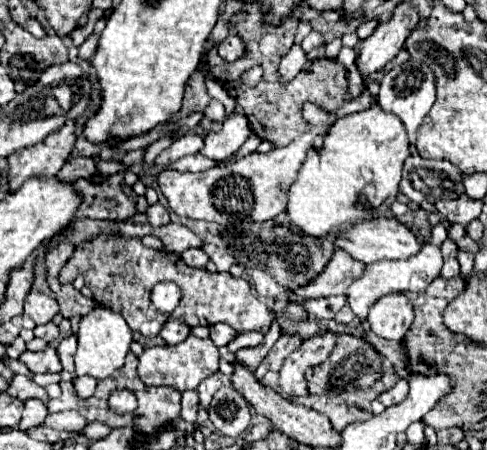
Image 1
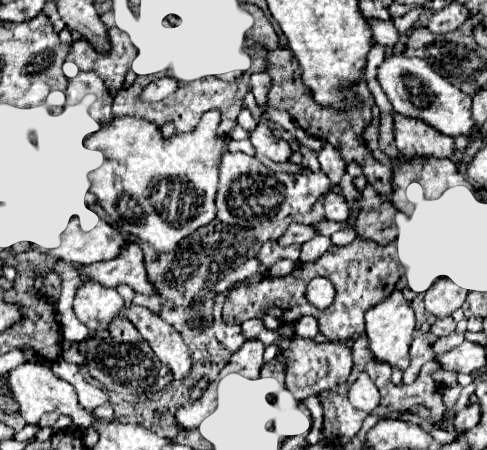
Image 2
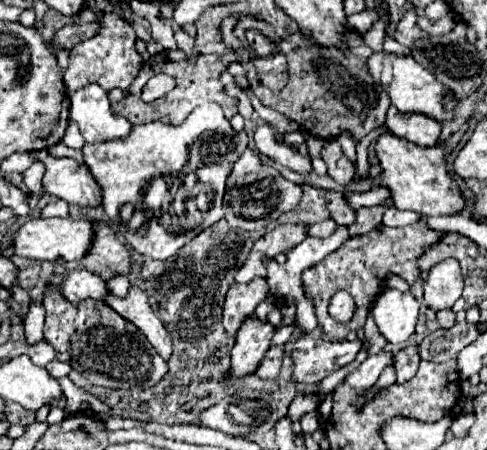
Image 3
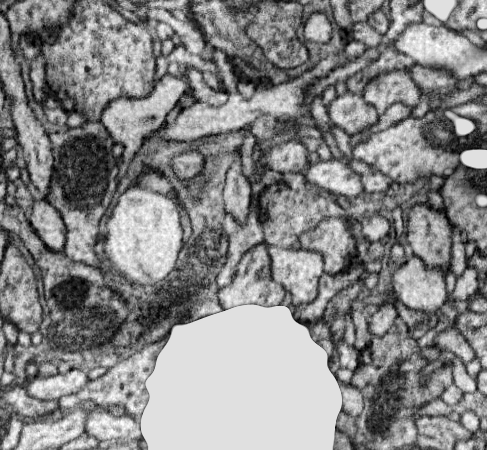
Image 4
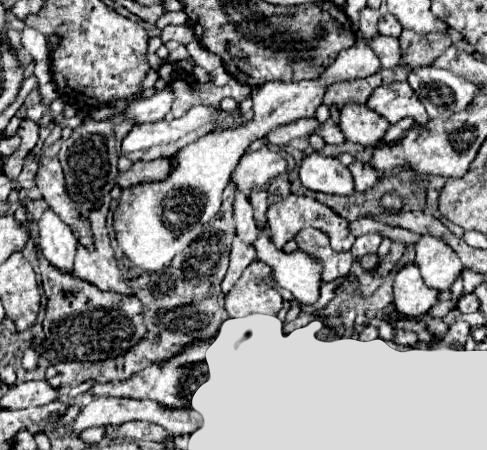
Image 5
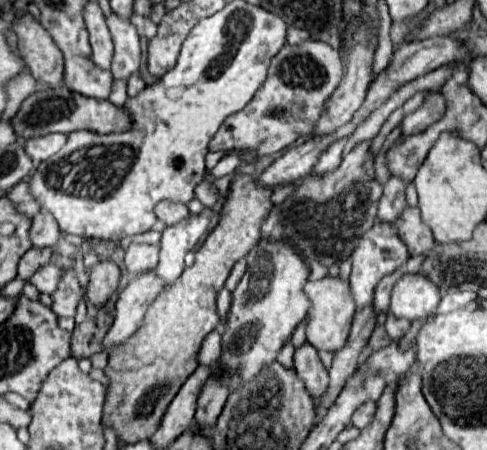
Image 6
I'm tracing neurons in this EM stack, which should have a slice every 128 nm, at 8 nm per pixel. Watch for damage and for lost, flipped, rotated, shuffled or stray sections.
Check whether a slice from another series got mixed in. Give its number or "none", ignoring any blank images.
6

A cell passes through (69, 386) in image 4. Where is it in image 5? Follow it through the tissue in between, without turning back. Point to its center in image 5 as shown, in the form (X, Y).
(32, 394)

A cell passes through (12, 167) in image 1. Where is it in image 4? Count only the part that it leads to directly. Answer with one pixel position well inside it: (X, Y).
(382, 92)

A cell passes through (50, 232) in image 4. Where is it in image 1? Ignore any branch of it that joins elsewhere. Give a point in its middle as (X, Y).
(389, 319)

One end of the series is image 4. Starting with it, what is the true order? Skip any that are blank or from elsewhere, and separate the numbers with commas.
4, 5, 3, 2, 1

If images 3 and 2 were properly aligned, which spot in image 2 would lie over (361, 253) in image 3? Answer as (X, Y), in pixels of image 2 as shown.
(361, 253)

